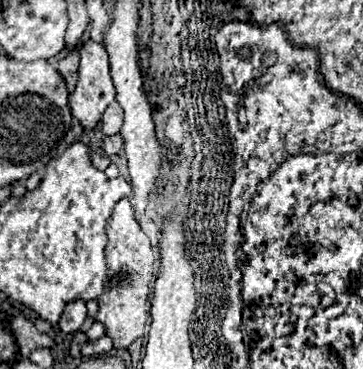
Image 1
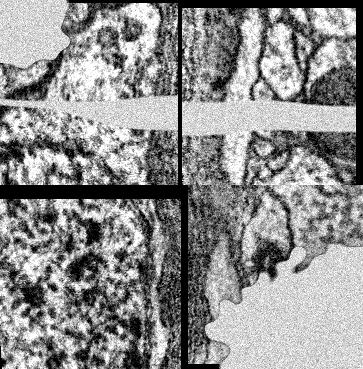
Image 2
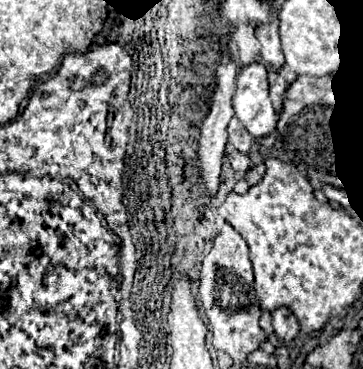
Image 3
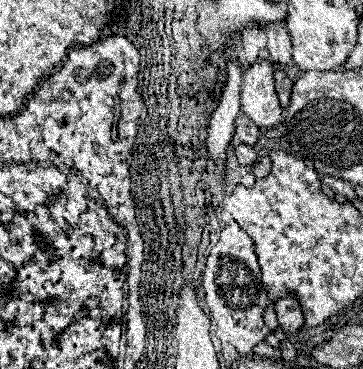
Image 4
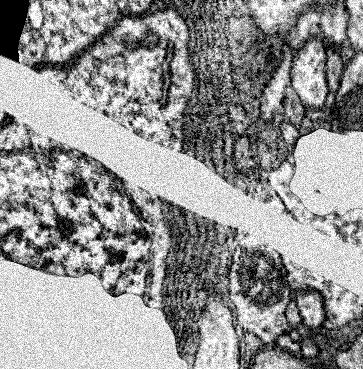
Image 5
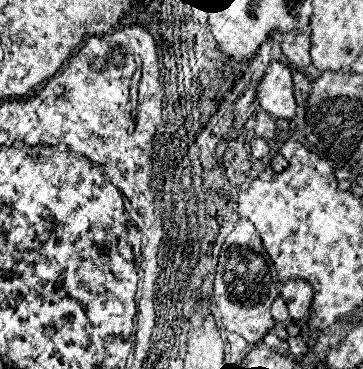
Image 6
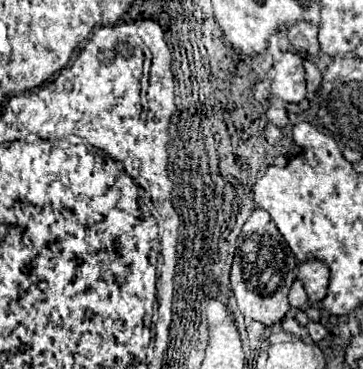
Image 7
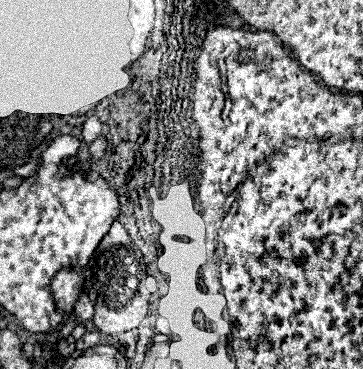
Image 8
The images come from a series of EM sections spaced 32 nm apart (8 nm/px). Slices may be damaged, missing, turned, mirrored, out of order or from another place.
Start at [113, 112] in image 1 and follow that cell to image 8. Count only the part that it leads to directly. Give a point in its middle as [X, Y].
[91, 128]

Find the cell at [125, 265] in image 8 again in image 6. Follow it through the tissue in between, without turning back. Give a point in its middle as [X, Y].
[246, 281]

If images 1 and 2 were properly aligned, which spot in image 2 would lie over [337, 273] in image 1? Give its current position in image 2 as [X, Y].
[50, 288]

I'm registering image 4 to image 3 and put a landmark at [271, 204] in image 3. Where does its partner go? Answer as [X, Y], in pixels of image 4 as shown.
[277, 198]

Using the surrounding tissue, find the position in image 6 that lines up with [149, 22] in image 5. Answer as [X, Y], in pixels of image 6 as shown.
[118, 39]

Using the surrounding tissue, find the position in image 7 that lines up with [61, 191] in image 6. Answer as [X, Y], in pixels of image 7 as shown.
[75, 184]

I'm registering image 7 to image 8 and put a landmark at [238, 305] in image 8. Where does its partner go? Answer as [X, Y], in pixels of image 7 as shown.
[142, 299]

